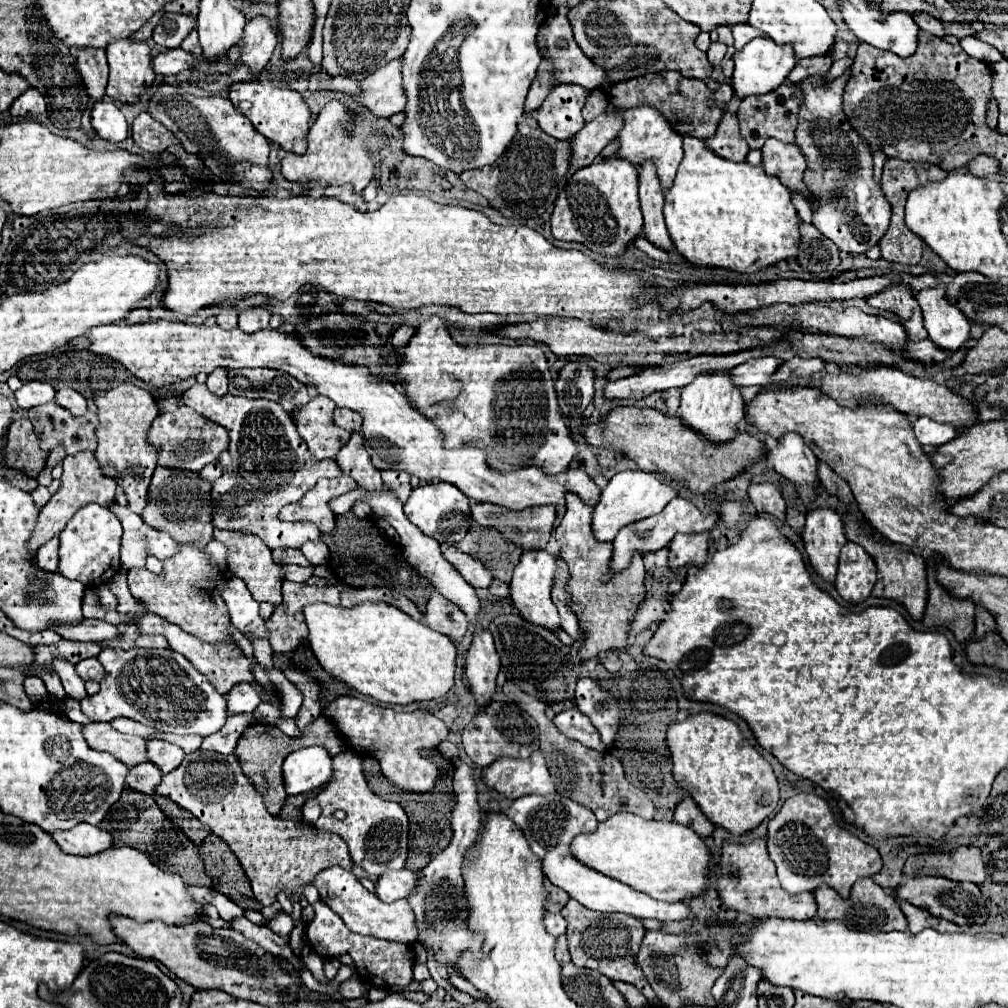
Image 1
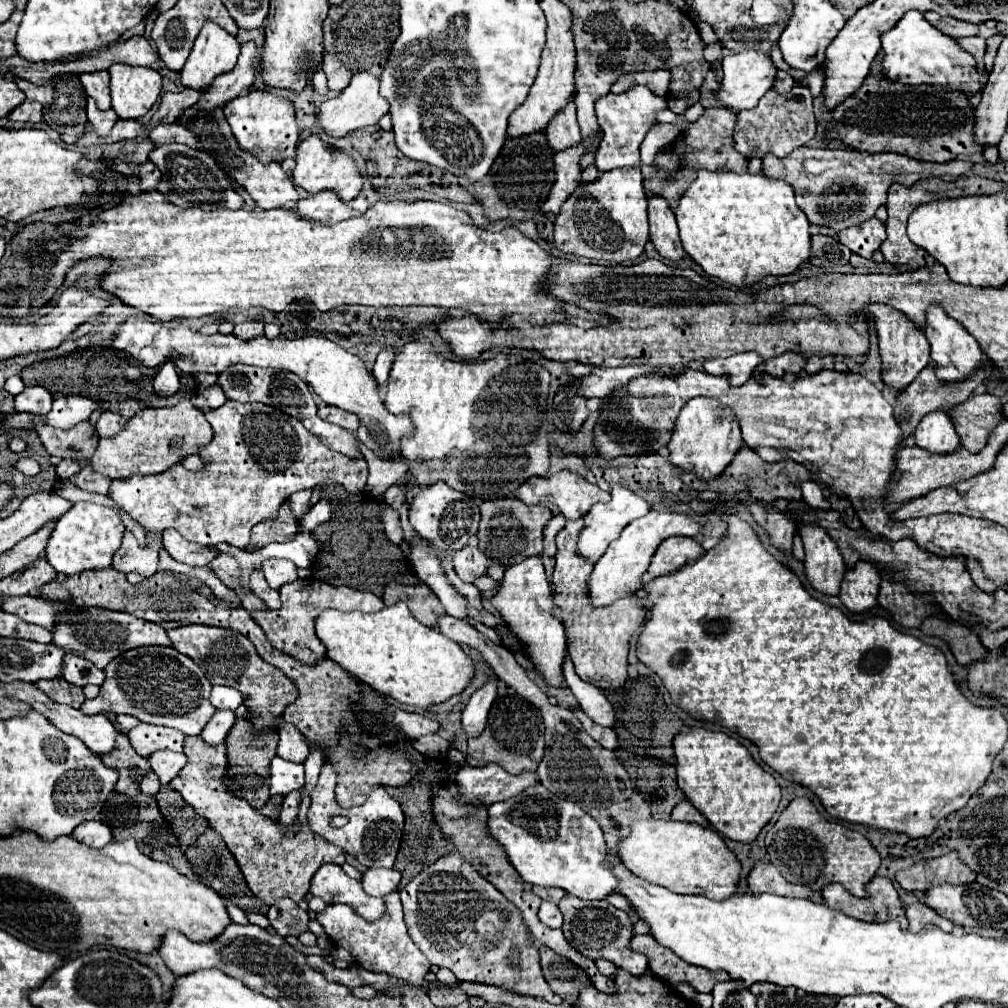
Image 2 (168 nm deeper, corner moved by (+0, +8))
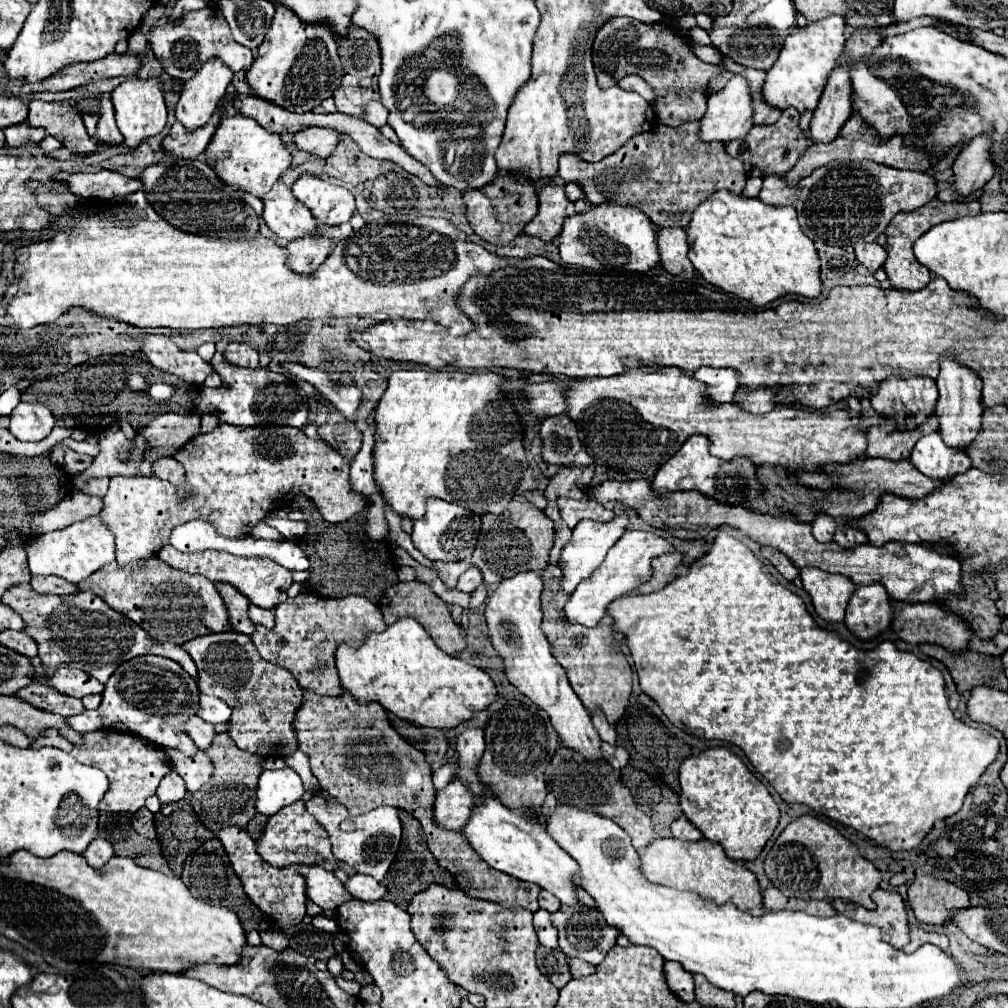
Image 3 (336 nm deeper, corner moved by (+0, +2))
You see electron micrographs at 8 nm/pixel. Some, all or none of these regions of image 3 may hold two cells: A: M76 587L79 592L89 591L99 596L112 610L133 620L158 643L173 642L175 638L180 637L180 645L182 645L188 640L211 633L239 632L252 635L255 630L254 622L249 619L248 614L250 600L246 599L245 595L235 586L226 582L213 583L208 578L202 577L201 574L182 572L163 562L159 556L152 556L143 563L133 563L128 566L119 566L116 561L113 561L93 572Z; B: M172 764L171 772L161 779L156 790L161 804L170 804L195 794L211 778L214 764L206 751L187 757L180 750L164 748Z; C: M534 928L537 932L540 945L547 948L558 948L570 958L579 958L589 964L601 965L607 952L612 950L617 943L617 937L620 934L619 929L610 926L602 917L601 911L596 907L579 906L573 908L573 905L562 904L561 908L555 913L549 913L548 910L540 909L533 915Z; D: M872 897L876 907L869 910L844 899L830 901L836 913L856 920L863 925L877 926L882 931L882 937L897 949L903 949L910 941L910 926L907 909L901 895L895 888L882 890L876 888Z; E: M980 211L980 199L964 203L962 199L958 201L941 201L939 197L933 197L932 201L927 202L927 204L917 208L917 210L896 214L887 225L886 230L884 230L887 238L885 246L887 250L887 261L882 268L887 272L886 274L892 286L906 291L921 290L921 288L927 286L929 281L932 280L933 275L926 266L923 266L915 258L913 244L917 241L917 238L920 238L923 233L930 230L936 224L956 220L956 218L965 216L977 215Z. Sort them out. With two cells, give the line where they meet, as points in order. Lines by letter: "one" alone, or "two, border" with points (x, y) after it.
A: two, border (215, 583), (214, 586), (224, 602), (228, 620), (234, 631)
B: two, border (172, 768), (184, 782), (184, 788), (188, 795)
C: two, border (551, 913), (550, 921), (557, 930), (558, 946)
D: one
E: one

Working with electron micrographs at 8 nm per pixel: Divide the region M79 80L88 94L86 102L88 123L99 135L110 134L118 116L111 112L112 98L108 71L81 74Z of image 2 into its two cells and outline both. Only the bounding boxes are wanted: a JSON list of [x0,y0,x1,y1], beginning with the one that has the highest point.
[[79,71,112,111],[86,97,118,136]]

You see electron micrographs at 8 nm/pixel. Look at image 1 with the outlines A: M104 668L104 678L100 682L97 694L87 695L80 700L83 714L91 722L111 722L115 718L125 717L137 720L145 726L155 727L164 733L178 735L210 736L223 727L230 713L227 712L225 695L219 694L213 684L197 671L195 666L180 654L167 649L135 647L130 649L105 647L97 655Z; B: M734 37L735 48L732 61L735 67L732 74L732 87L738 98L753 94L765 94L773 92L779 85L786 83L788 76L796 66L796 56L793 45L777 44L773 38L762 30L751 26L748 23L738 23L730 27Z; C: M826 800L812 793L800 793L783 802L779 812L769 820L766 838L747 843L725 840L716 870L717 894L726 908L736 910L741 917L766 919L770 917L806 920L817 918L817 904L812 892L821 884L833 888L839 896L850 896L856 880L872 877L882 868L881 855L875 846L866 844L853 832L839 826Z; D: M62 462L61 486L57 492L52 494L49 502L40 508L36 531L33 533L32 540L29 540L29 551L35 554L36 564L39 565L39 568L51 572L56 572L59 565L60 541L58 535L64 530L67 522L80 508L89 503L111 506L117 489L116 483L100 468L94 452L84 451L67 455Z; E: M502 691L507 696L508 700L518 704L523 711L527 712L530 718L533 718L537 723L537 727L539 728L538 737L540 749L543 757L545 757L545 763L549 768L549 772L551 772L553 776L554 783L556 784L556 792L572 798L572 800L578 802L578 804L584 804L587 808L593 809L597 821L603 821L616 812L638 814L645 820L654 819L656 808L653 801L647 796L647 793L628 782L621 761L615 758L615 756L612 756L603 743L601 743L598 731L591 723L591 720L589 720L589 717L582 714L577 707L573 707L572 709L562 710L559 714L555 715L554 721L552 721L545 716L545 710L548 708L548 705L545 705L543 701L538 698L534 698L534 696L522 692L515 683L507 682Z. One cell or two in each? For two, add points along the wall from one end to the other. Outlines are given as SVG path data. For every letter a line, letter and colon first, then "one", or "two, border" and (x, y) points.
A: one
B: two, border (769, 37), (757, 35), (747, 41), (736, 52)
C: two, border (766, 838), (767, 853), (774, 864), (780, 885), (790, 893), (811, 892)
D: two, border (57, 535), (55, 534), (45, 541), (36, 550), (35, 554)
E: two, border (554, 721), (554, 726), (565, 736), (591, 748), (606, 750)

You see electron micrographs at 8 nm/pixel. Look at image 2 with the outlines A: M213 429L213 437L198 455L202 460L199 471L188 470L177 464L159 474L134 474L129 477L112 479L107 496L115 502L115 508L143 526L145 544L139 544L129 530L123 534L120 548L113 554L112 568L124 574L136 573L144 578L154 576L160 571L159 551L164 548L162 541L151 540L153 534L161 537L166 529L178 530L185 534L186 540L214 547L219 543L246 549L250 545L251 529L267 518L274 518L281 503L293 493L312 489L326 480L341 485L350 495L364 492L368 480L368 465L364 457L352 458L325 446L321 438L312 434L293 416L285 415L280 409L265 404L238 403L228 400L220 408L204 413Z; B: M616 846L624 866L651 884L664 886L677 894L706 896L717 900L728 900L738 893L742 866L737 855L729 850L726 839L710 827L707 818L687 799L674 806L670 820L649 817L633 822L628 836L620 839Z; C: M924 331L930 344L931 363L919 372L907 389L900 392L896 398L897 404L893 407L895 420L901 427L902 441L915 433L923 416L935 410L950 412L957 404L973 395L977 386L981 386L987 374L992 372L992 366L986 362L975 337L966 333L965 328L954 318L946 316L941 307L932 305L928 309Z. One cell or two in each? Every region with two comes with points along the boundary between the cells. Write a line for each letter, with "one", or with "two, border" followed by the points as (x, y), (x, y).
A: one
B: two, border (671, 819), (698, 823), (703, 827), (709, 827)
C: two, border (931, 361), (936, 377), (945, 384), (960, 382), (968, 378), (985, 361)

